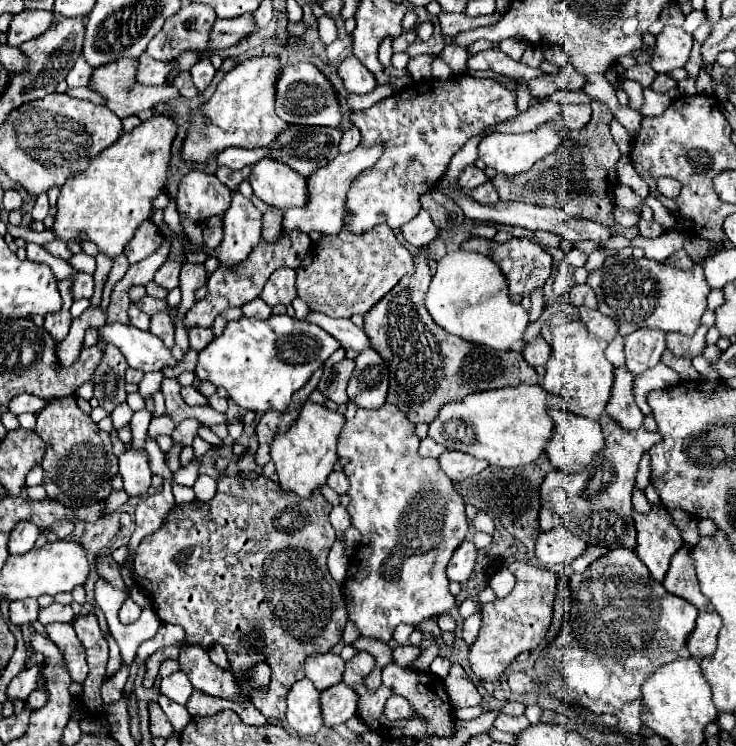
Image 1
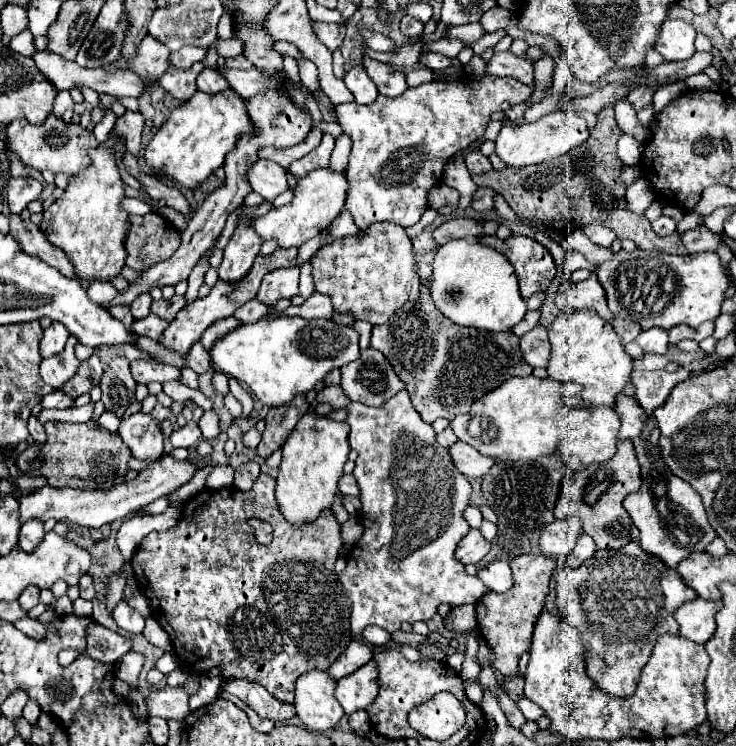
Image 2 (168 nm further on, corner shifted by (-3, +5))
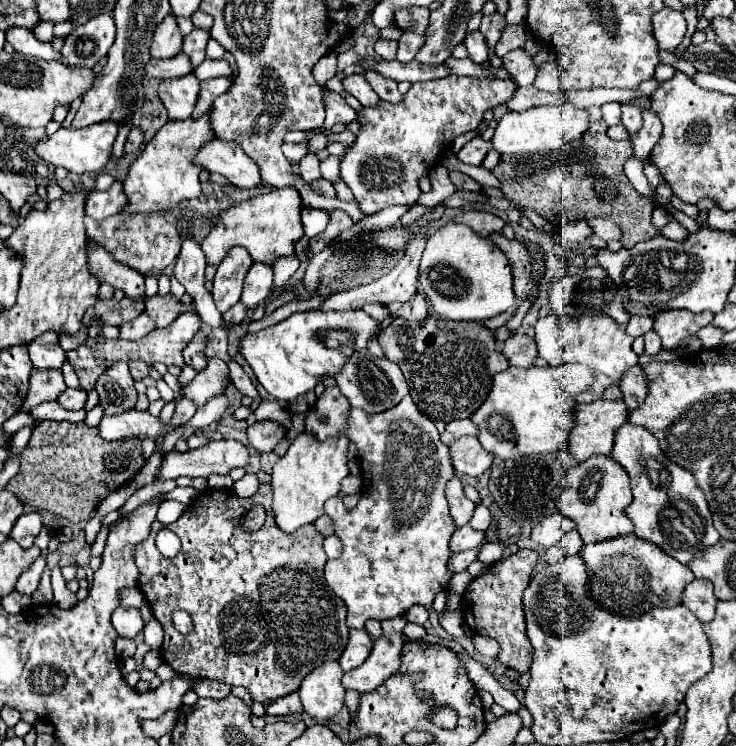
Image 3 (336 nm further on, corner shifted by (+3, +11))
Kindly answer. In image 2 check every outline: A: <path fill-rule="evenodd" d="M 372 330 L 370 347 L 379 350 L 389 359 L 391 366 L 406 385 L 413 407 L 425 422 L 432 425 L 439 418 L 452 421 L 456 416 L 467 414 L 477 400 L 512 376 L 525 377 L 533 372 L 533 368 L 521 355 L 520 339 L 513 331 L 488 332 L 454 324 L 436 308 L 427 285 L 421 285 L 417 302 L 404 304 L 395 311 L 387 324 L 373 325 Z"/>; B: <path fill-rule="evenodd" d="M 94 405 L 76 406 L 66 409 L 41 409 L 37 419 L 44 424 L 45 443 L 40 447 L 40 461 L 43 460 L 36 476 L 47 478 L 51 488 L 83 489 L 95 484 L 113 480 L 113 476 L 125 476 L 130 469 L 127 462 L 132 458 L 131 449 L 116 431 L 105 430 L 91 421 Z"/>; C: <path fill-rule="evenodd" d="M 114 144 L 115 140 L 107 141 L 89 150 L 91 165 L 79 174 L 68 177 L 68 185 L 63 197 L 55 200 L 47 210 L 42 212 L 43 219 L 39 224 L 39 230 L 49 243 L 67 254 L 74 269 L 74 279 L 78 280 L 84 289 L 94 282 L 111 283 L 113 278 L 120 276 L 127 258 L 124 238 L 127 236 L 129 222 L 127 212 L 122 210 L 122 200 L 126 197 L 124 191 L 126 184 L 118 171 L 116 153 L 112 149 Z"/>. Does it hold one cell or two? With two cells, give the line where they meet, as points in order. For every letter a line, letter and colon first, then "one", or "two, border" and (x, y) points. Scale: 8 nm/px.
A: one
B: two, border (90, 421), (63, 422), (49, 420), (44, 424)
C: one

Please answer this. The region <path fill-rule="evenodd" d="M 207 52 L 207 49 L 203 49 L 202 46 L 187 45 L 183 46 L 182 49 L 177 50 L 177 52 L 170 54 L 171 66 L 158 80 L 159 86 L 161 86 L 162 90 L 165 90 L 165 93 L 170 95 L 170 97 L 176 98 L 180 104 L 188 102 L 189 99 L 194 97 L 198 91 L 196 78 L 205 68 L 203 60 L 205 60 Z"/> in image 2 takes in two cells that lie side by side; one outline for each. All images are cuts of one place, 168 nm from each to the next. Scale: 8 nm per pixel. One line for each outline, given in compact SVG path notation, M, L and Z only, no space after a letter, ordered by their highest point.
M183 46L182 49L170 54L170 62L171 65L176 66L176 68L188 69L194 66L196 62L203 63L207 52L207 49L203 49L202 46Z
M196 62L188 69L176 68L176 66L171 65L169 70L166 70L159 78L159 86L165 90L167 95L176 98L180 104L188 102L198 91L196 78L204 68L202 62Z

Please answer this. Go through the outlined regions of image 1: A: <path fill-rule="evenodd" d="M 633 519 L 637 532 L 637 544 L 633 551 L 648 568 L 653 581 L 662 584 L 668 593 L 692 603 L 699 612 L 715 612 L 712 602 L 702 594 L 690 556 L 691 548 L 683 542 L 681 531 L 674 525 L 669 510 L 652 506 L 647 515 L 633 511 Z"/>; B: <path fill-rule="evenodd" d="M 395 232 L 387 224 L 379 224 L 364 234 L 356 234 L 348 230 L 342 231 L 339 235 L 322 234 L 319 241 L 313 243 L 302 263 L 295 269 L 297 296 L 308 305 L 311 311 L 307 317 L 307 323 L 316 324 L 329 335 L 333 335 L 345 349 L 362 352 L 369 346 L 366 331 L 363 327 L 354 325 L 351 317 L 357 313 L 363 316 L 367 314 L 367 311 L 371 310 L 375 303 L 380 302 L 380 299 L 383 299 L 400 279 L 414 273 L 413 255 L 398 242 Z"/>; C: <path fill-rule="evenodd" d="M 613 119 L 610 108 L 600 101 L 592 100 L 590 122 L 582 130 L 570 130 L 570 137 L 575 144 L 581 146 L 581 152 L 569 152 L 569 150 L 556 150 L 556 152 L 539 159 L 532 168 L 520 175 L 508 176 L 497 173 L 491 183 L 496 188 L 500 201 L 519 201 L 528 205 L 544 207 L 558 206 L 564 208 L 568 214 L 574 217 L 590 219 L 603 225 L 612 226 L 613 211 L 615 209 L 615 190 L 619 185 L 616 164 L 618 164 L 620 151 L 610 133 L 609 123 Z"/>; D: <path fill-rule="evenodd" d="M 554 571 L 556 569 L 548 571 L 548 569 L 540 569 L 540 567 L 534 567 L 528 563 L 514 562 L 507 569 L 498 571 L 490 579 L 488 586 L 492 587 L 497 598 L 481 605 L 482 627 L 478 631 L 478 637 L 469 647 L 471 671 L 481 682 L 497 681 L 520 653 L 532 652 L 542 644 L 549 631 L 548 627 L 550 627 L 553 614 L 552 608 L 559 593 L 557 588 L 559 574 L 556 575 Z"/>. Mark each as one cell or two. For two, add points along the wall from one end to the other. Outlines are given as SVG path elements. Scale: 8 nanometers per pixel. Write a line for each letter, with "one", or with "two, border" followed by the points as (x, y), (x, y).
A: two, border (683, 542), (670, 558), (669, 567), (663, 576), (662, 583)
B: two, border (311, 312), (317, 311), (332, 317), (350, 318)
C: one
D: two, border (507, 569), (514, 577), (513, 588), (505, 596), (497, 598)

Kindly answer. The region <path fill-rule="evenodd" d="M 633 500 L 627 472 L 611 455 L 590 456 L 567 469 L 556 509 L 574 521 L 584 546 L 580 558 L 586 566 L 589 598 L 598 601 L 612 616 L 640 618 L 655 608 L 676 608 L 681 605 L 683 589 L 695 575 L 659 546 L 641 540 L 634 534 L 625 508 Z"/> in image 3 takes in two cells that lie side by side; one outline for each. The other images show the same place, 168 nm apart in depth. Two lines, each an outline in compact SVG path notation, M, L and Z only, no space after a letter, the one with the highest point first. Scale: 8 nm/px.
M595 455L567 469L556 509L574 521L576 531L587 545L634 533L633 524L624 512L632 500L630 479L625 468L611 455Z
M634 533L584 545L578 554L586 566L589 598L612 616L640 618L655 608L676 608L681 605L683 589L696 578L688 566Z

